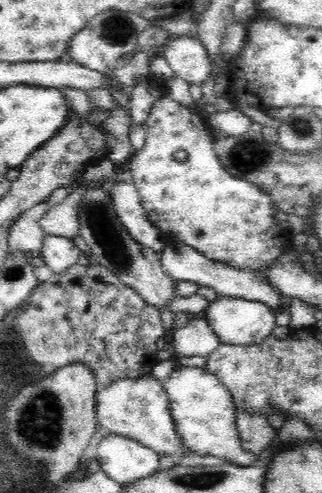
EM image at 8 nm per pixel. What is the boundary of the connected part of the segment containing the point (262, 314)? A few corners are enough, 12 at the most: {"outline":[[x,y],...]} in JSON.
{"outline":[[219,296],[205,317],[221,342],[261,343],[276,326],[259,300]]}

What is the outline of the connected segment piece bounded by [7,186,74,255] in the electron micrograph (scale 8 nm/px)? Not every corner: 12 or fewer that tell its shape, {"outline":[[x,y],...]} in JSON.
{"outline":[[60,187],[44,202],[26,208],[9,230],[8,251],[38,253],[45,237],[39,220],[68,198]]}

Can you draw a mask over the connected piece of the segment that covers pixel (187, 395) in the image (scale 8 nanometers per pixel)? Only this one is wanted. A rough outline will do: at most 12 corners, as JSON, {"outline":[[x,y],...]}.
{"outline":[[205,367],[164,380],[185,448],[252,466],[232,393]]}

